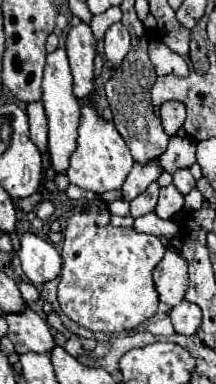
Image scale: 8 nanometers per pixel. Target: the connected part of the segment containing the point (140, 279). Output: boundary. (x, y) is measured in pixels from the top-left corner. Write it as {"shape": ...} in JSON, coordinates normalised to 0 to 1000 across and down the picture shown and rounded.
{"shape":[[[407,531],[380,552],[324,563],[287,604],[287,677],[296,698],[269,740],[269,786],[287,813],[361,849],[426,865],[574,865],[704,828],[731,807],[731,760],[704,729],[713,693],[759,667],[759,635],[704,609],[648,609],[620,594],[528,594],[509,583],[509,552],[444,531]]]}

